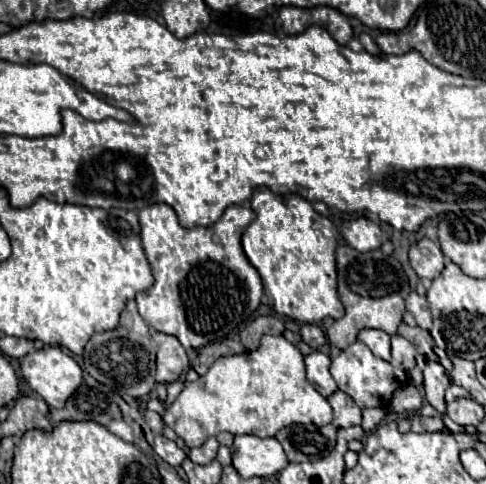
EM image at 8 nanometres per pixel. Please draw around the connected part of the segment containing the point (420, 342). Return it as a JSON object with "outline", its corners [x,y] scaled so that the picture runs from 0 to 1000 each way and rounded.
{"outline":[[[827,667],[827,671],[819,676],[819,688],[823,688],[827,696],[835,696],[848,713],[854,713],[858,727],[868,733],[879,738],[891,729],[893,702],[881,684],[864,680],[864,676],[844,676],[844,671]]]}

